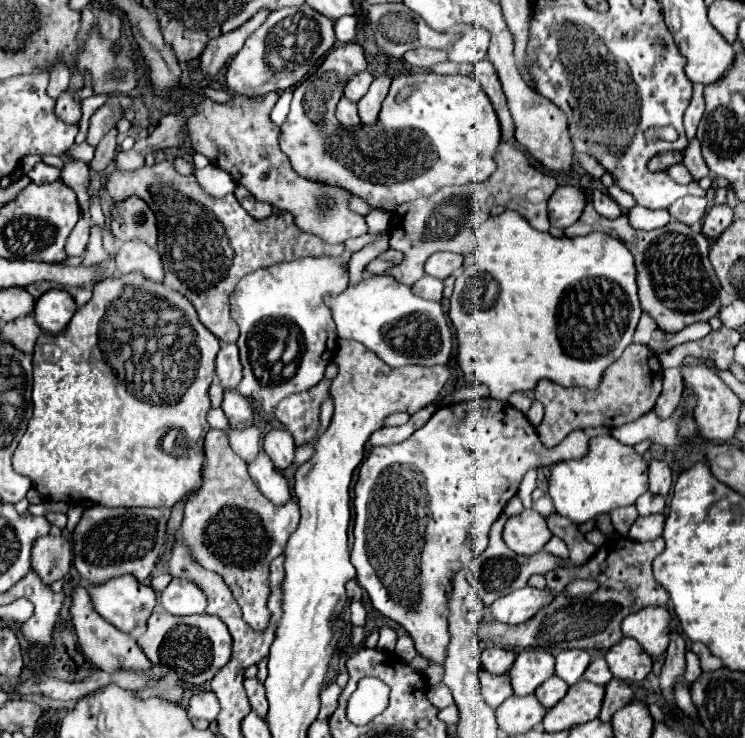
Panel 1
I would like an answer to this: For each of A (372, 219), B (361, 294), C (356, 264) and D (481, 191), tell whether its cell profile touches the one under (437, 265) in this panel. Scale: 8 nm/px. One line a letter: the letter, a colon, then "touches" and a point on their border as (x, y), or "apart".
A: apart
B: apart
C: apart
D: touches (437, 252)

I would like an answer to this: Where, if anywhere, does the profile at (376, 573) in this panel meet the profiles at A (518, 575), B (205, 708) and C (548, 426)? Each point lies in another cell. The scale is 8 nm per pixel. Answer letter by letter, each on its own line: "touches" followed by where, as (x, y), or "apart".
A: touches (488, 540)
B: apart
C: touches (566, 437)

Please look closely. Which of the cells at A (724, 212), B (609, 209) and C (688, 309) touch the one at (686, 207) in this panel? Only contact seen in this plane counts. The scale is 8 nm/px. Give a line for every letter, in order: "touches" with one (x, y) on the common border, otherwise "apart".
A: touches (706, 211)
B: apart
C: touches (679, 221)

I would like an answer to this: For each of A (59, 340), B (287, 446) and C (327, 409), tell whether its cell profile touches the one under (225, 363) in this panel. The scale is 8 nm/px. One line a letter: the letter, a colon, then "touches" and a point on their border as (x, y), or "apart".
A: touches (215, 359)
B: apart
C: apart

